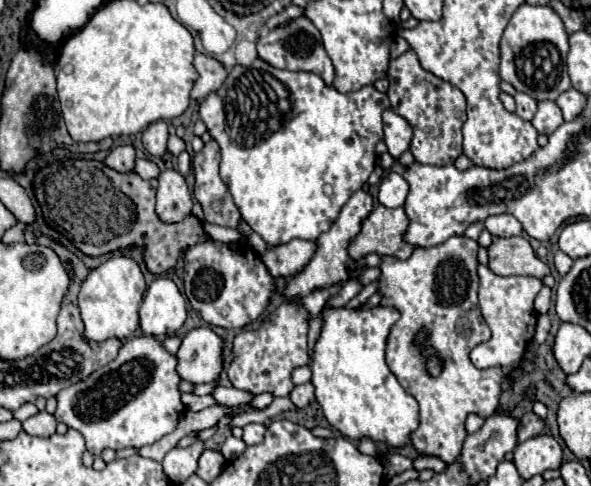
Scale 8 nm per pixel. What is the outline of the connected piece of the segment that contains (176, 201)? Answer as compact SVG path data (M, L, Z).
M164 170L158 176L158 196L156 196L156 214L164 224L176 224L188 218L192 210L190 190L176 170Z

